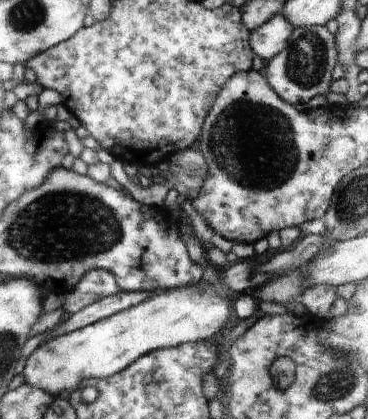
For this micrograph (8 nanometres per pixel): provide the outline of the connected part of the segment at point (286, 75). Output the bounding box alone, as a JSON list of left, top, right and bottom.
[261,25,336,106]

